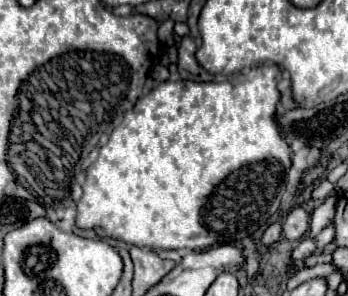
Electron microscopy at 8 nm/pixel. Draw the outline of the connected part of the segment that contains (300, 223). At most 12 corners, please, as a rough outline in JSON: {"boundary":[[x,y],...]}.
{"boundary":[[294,207],[284,219],[284,237],[300,241],[310,227],[310,215]]}

